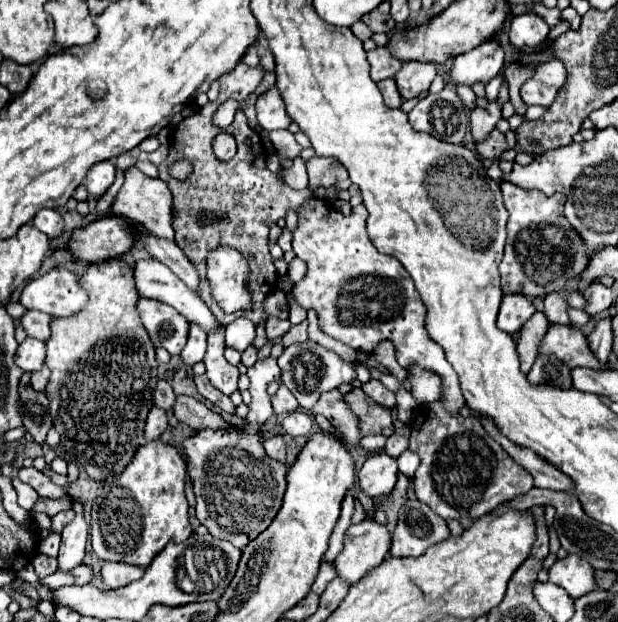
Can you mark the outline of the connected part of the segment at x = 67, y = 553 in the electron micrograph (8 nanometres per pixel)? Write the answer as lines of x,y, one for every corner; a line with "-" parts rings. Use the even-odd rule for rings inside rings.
73,500
73,510
75,510
75,520
67,524
67,528
61,532
63,540
57,556
61,572
69,572
75,566
79,566
85,556
85,542
89,530
87,530
87,522
83,520
83,506
77,500

